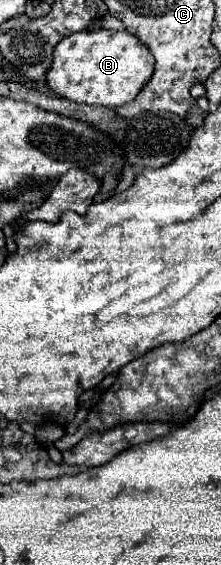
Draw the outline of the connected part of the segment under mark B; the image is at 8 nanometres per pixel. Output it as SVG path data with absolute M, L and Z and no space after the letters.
M98 29L80 31L62 39L54 49L54 61L46 73L50 89L74 103L120 107L132 101L154 73L150 49L130 31Z

